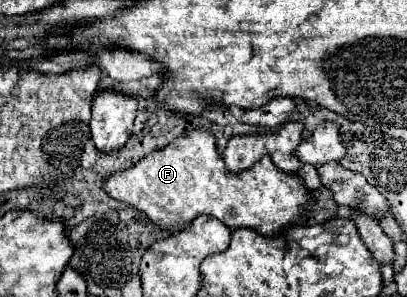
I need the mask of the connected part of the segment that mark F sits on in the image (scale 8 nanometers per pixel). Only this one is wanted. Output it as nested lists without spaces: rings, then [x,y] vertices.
[[[194,130],[164,150],[144,156],[134,168],[114,174],[104,184],[106,192],[144,212],[158,228],[180,232],[200,214],[226,220],[228,228],[254,228],[262,236],[278,236],[286,228],[302,222],[304,212],[314,204],[312,192],[298,174],[286,174],[274,166],[270,156],[262,156],[252,168],[240,174],[228,174],[220,158],[214,136],[206,130]]]

